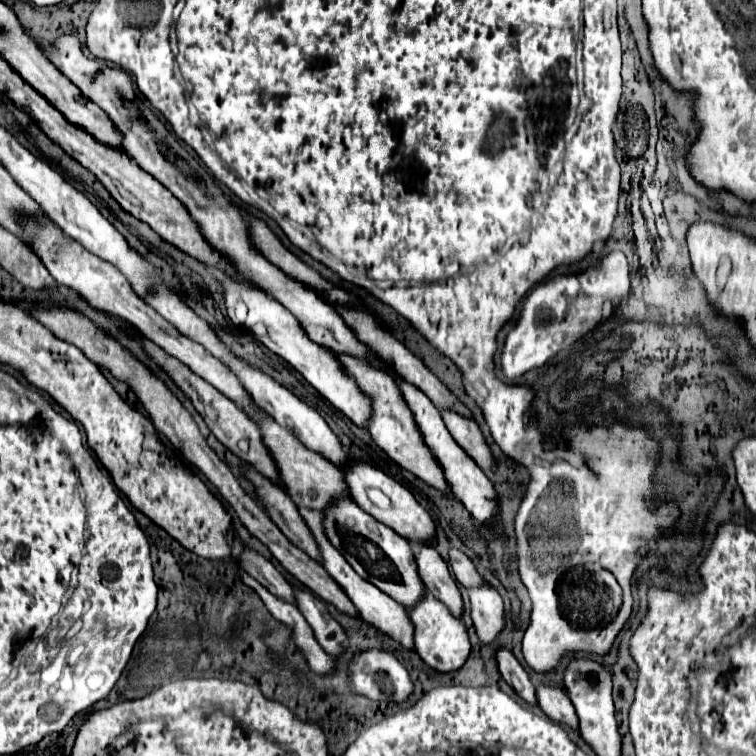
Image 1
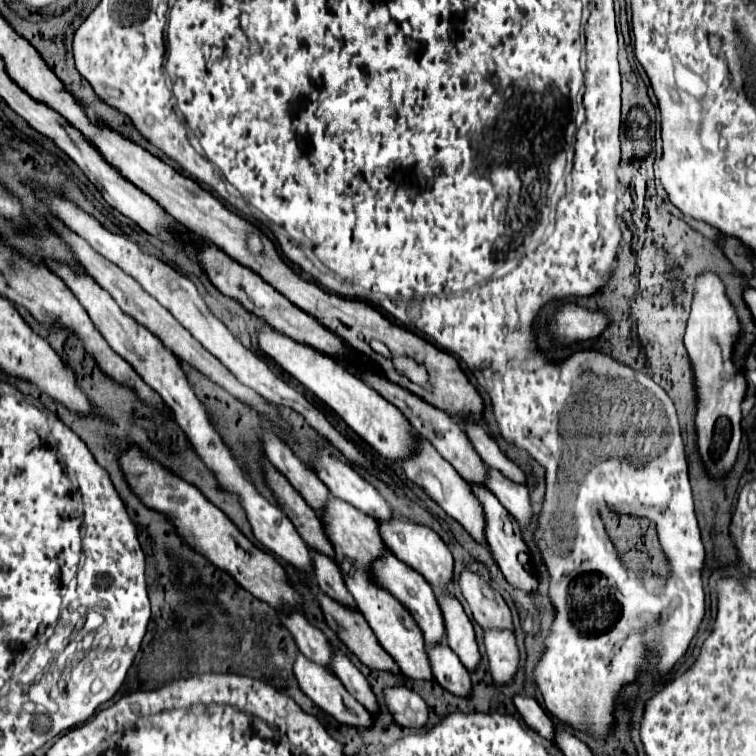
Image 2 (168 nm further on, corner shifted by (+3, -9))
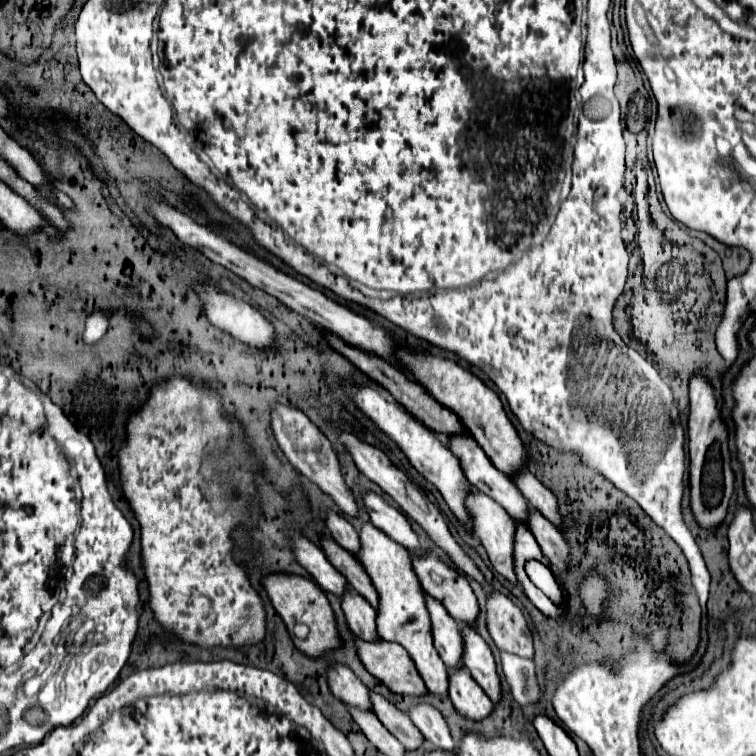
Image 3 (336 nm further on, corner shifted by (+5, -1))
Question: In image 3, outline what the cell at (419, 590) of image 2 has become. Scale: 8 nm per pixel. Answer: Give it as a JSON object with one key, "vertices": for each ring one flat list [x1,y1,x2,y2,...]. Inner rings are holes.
{"vertices":[[424,593,424,599,426,599,428,613,430,613,432,637,434,637,434,647,438,651,438,655,442,657,442,661,446,663,446,667,450,671,452,671,452,667,462,667,458,623,450,617,450,613,446,611,446,607,440,601,436,601,428,593]]}

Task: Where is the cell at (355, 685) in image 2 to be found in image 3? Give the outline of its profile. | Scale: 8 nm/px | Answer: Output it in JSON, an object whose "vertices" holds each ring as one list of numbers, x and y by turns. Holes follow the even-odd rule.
{"vertices":[[370,691,370,703,376,713,376,717,384,723,384,727,406,747,406,749,418,749,422,745,422,735,414,727,414,723,408,719,406,713,398,711,390,701,386,701,380,693]]}

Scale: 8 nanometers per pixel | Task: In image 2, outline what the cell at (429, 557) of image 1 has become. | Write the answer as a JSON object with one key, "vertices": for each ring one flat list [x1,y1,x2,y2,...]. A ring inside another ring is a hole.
{"vertices":[[436,591,436,597,442,605,442,613,444,613,444,621,446,621,446,635,448,635,446,641,450,645,450,649,458,655,458,659,462,661,462,665,466,665,468,671,476,671,482,655,480,655,474,627,472,627,468,615,464,613,464,609,456,601,456,597,452,597,448,593,440,593,440,591]]}

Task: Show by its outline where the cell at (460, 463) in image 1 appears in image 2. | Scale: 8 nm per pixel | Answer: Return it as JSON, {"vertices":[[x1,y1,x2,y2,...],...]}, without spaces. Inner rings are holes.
{"vertices":[[472,485,472,491,474,491,476,497,482,501,484,517,486,517,486,541,488,541,490,551,492,551,496,563,500,565,500,569,502,569,506,581,508,581,512,587,516,587,518,591,524,591,524,593,536,593,536,589,538,589,538,581,536,581,534,577,530,577,530,575,524,571,524,567,520,565,520,561,518,561,518,553,520,553,520,551,526,551,526,553,530,551,528,545,526,545,524,539,522,539,522,529,520,529,518,521,516,521,516,519,502,507,502,503,494,497,494,493,486,491,484,487,476,487,476,485]]}

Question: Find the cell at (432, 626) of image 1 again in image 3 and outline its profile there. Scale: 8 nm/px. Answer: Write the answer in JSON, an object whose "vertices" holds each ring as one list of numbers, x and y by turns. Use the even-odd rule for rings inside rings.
{"vertices":[[464,669,450,671,448,697,462,715,474,721,480,721,492,713,492,701,488,699,488,695,484,695,482,687]]}

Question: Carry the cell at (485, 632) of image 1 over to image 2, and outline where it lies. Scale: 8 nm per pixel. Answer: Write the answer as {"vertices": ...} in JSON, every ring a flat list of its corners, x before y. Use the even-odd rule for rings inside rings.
{"vertices":[[496,629,484,631,484,645,494,681,498,685,508,685,516,677,520,665,520,651,514,633]]}

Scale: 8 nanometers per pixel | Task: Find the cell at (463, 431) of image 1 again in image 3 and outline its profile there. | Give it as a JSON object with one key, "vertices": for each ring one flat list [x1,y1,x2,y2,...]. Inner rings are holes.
{"vertices":[[528,507,528,529,532,531,532,535,536,537,540,549,544,551,546,559,558,567,564,569,566,561,568,561,568,553,570,547,568,543,562,539,562,533,536,509]]}

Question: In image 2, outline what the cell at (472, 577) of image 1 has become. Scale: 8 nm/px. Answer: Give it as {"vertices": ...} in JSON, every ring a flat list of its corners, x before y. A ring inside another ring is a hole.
{"vertices":[[464,571,458,581,472,609,472,615,482,629,514,631,512,613,496,589,492,589,480,575,470,573,470,571]]}

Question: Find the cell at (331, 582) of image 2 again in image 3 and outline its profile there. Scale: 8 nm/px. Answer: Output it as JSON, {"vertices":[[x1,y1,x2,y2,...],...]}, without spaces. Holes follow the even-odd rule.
{"vertices":[[346,587,344,595,340,597,342,599,342,611,346,615,346,621,348,621,348,627,358,635,358,637,364,637,368,641,372,639,378,639,376,635,376,611,374,607,360,595,356,593,352,587]]}

